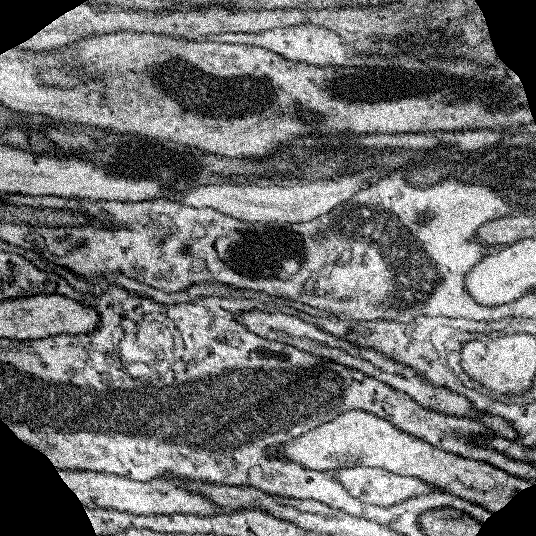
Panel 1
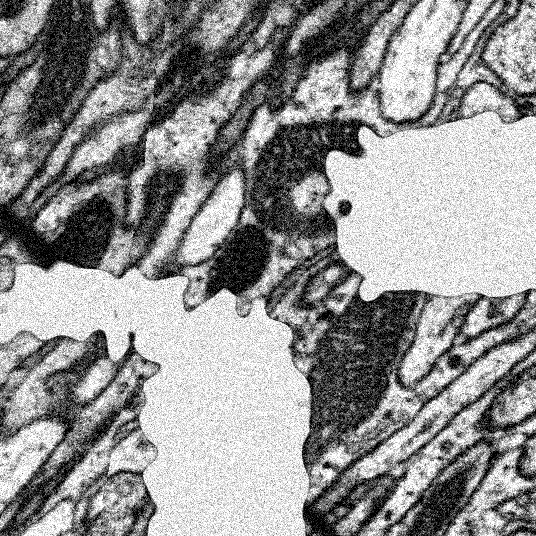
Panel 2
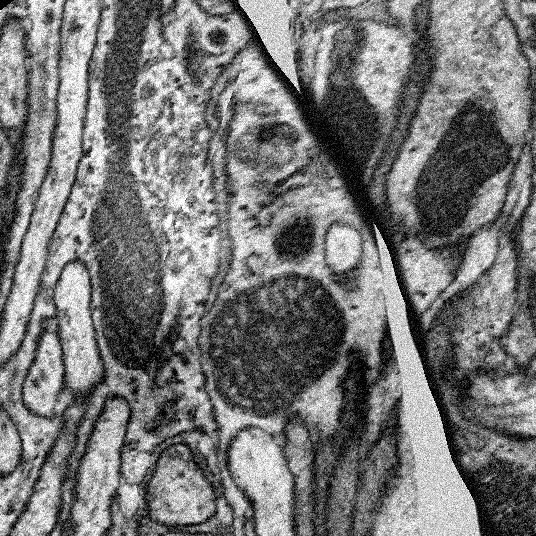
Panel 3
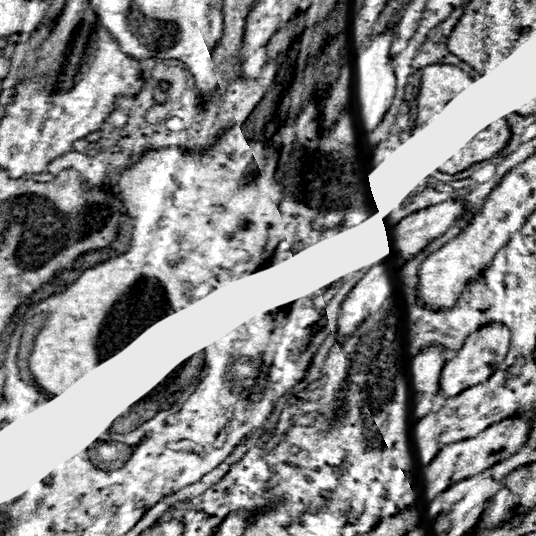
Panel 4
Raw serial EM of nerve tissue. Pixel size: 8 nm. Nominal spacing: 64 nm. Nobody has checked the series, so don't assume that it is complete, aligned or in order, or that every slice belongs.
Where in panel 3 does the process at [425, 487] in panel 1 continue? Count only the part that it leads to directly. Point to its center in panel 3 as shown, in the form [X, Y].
[39, 392]

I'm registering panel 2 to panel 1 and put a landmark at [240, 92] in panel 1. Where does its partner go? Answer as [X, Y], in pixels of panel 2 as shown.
[88, 225]

